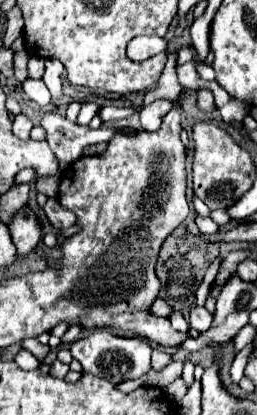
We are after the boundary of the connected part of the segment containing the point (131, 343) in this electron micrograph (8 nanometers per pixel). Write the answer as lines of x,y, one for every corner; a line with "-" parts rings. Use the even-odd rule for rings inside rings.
97,330
97,332
91,332
91,336
75,340
69,346
69,350
71,350
71,356
81,362
85,372
91,372
99,378
107,378
115,384
121,384
125,380
139,378
139,376
149,372
149,368
151,368
151,350
153,348
143,338
123,338
123,336
115,336
107,330

